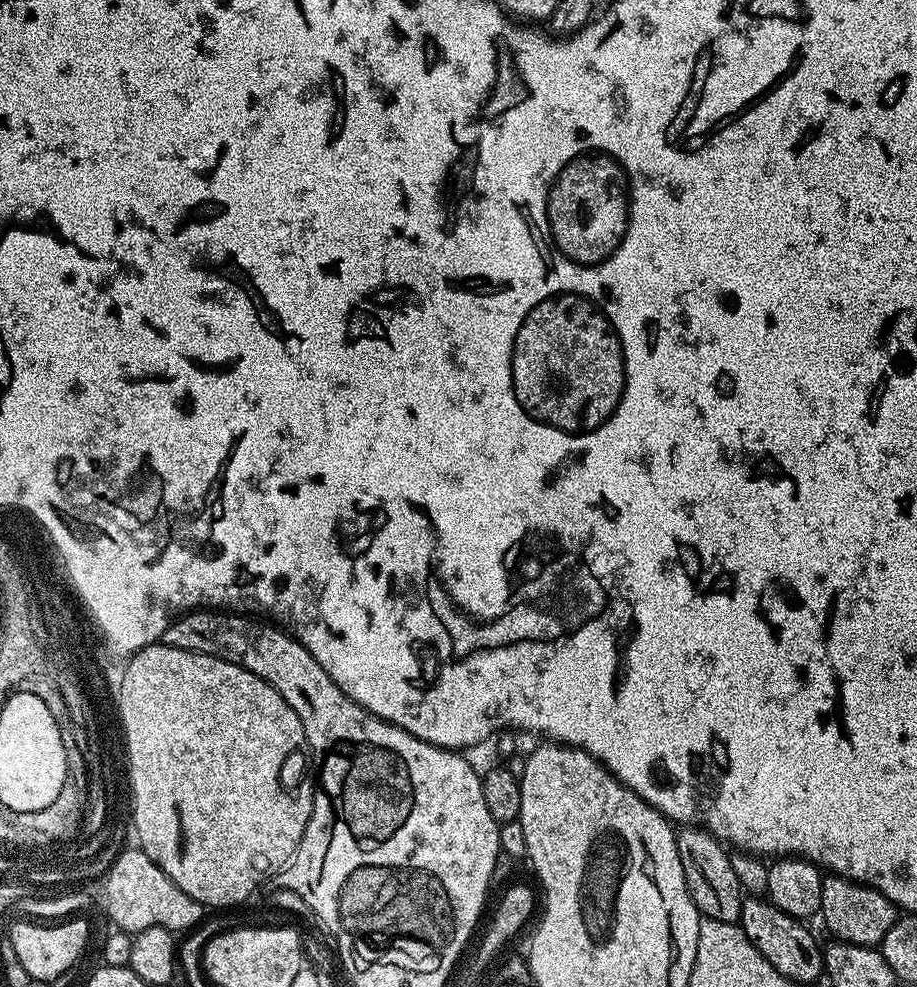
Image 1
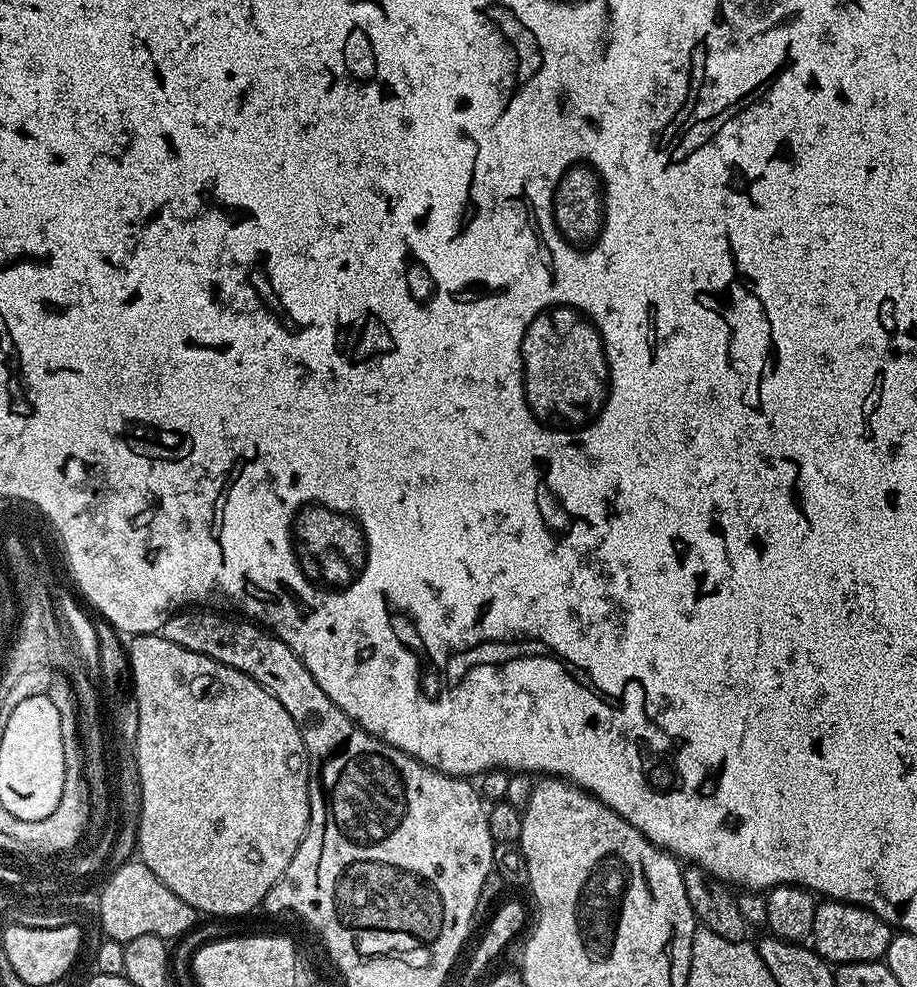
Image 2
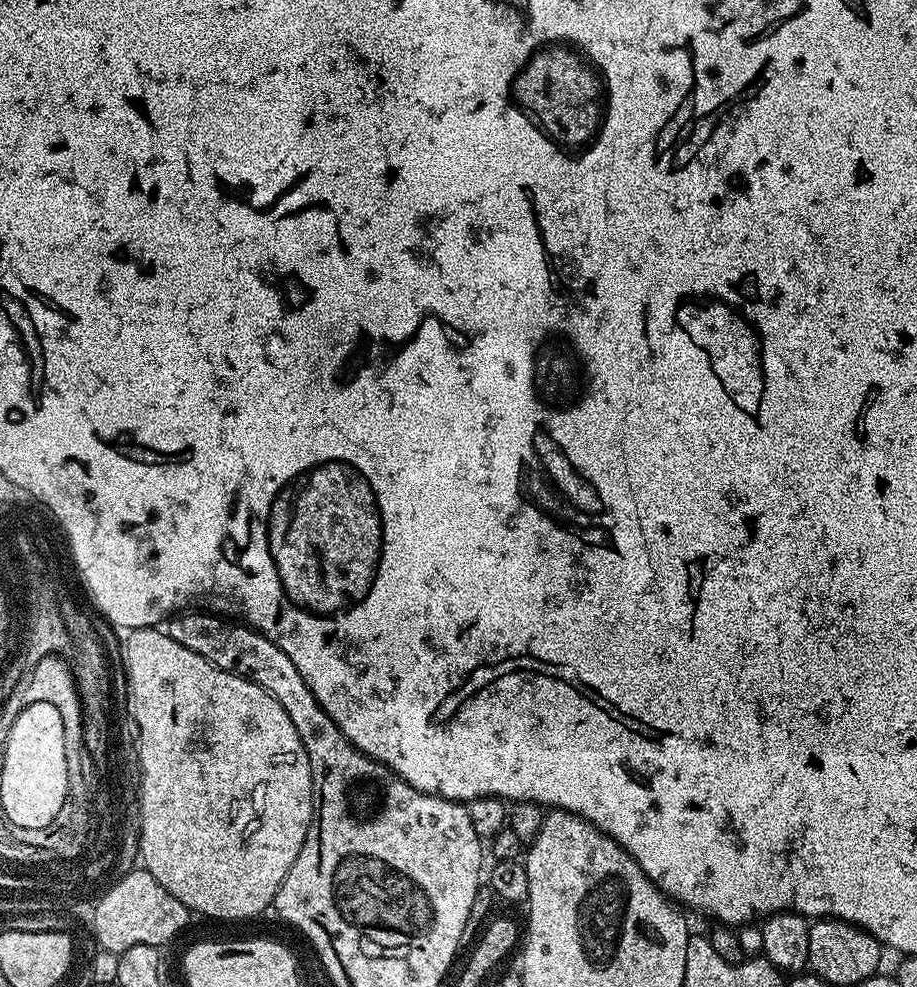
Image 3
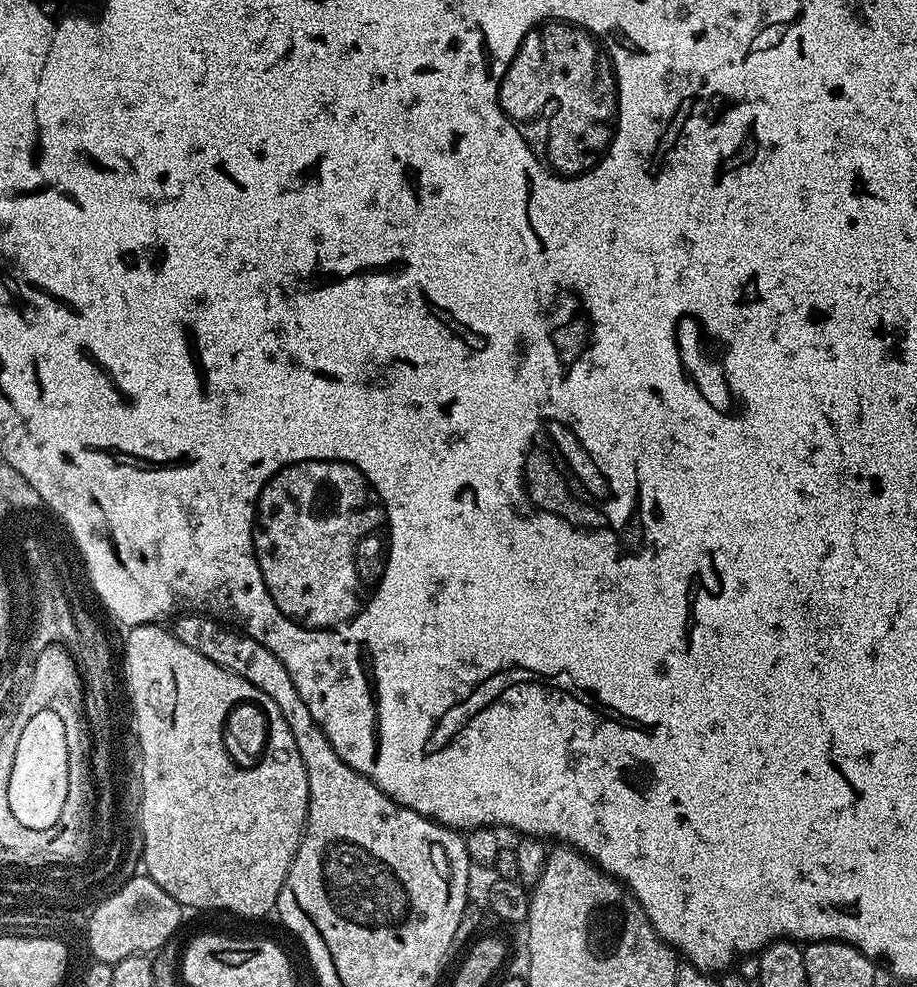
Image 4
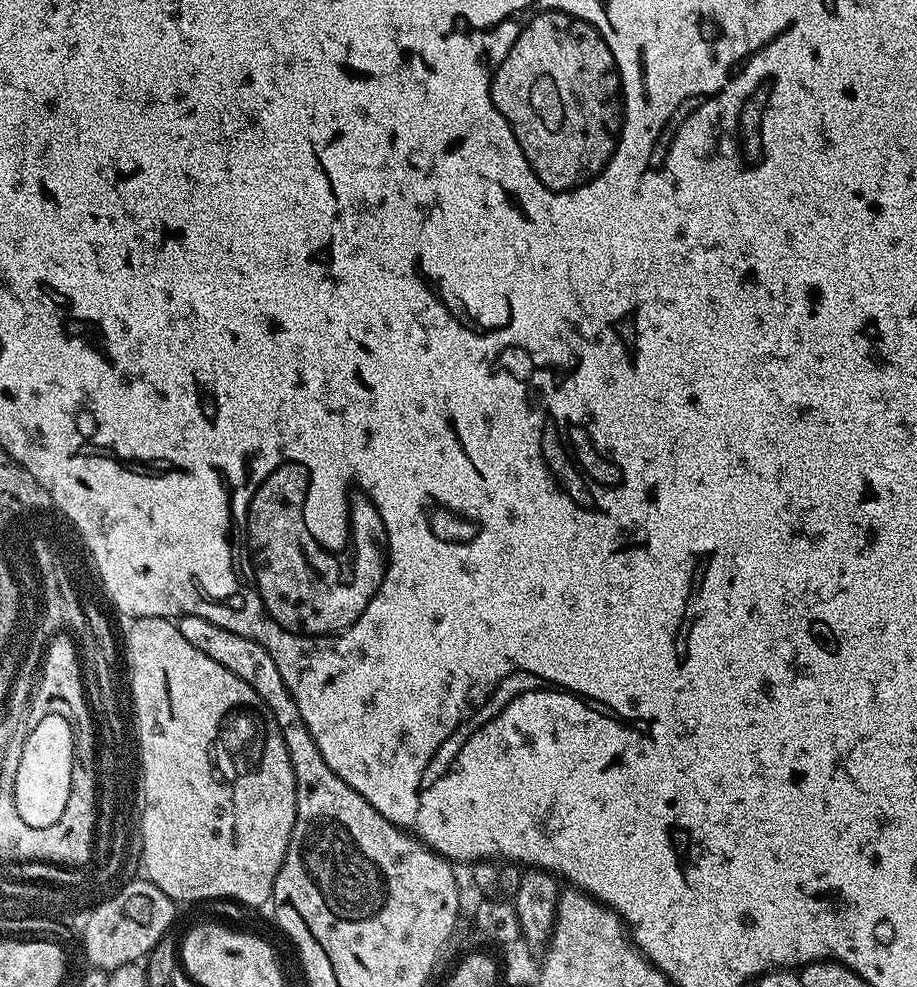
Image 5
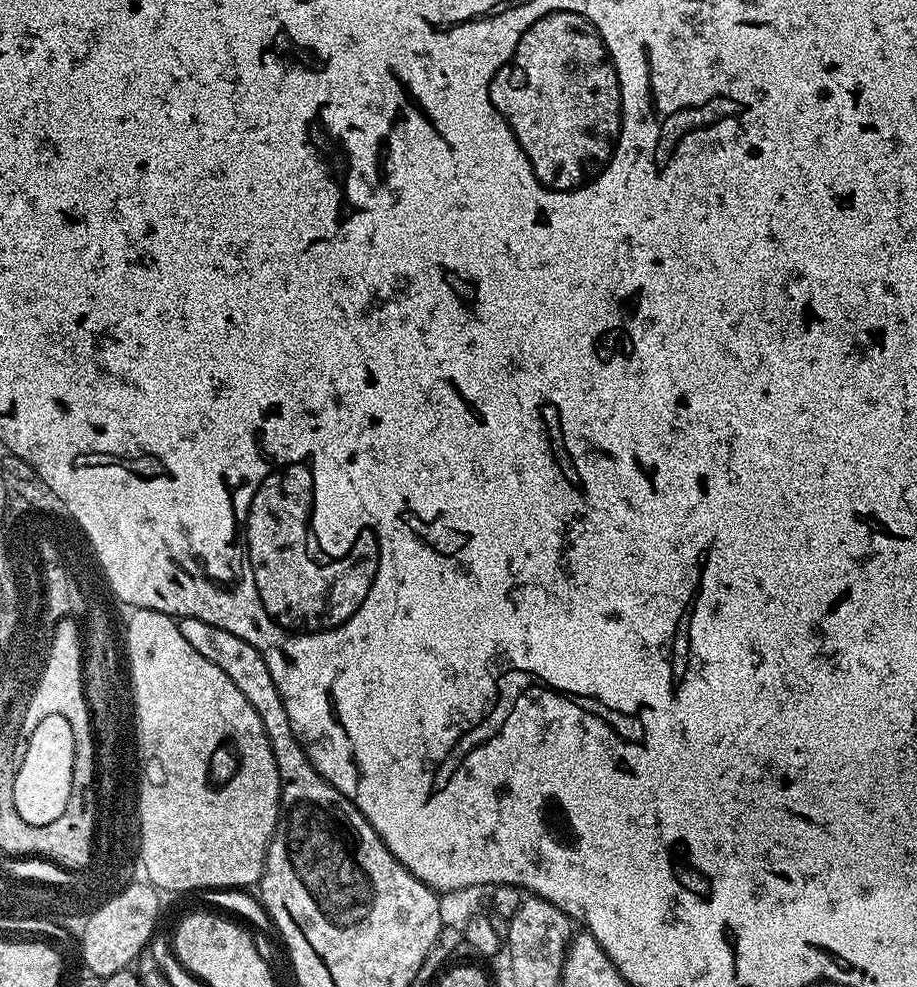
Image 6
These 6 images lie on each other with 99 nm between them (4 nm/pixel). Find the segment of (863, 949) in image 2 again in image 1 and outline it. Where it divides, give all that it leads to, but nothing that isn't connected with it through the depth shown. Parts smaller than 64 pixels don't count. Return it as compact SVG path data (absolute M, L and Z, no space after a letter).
M828 874L824 876L822 886L822 902L820 903L819 919L824 919L824 924L833 932L837 941L845 944L857 944L863 948L876 948L884 941L890 926L898 918L898 909L876 888L871 888L865 884L856 884L853 880L848 880L845 876Z

